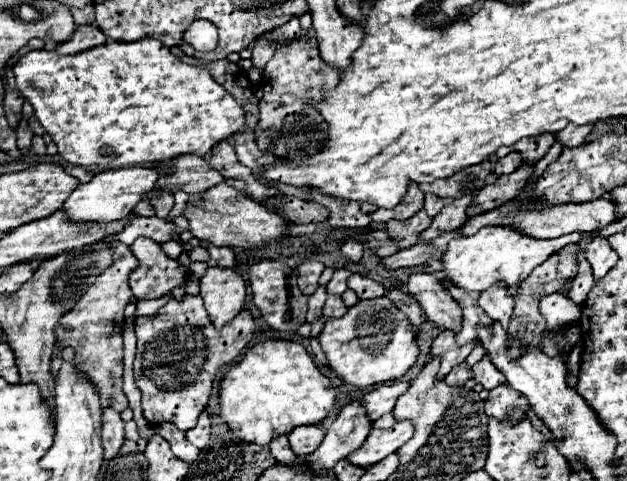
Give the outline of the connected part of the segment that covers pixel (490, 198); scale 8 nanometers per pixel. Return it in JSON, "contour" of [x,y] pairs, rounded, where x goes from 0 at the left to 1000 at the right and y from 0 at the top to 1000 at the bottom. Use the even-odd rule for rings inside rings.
{"contour":[[[831,337],[831,345],[821,358],[809,362],[809,366],[796,366],[786,383],[770,387],[758,403],[754,420],[745,428],[745,449],[754,453],[754,449],[764,449],[764,445],[774,445],[774,441],[789,437],[799,424],[818,416],[825,407],[825,399],[841,387],[850,353],[853,353],[850,341]]]}

